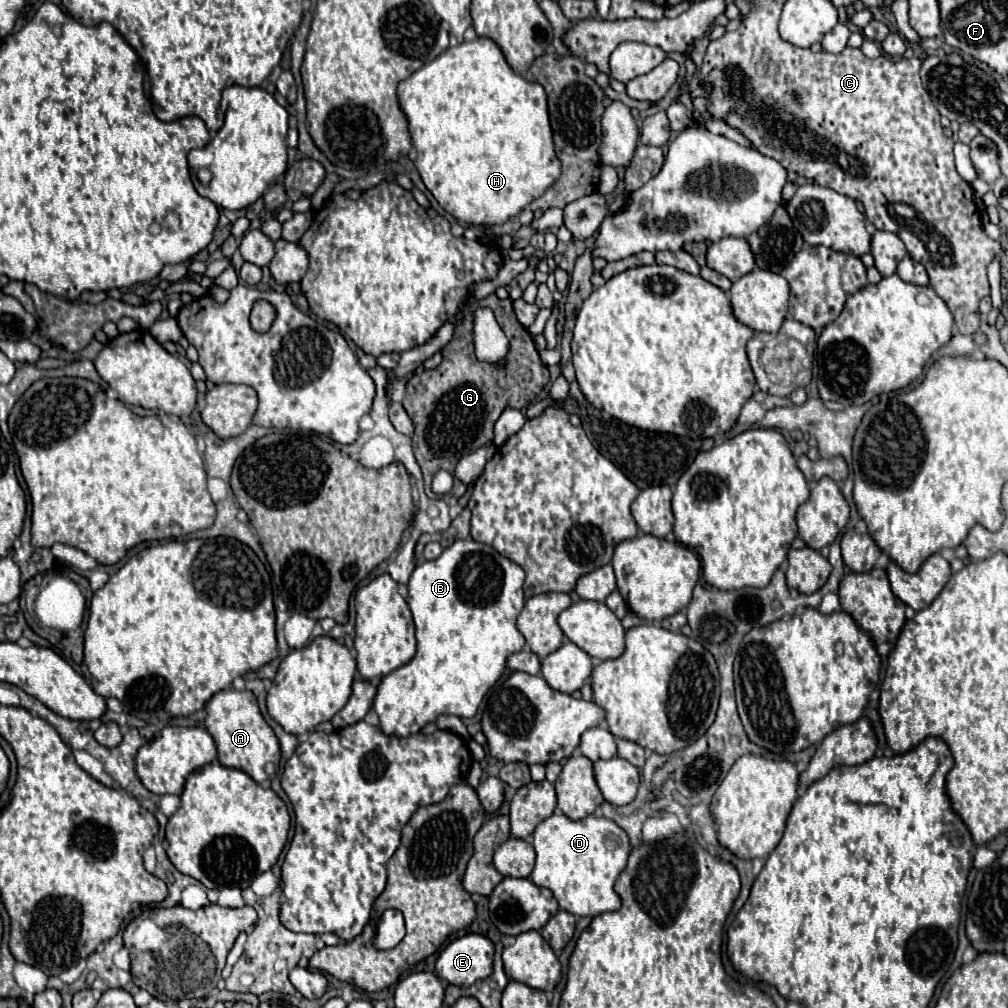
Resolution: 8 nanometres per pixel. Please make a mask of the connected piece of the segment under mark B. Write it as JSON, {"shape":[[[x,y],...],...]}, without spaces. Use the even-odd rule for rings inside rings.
{"shape":[[[473,538],[455,540],[439,558],[425,560],[415,566],[407,584],[407,604],[417,628],[417,654],[405,666],[387,674],[377,688],[375,712],[379,714],[381,730],[385,734],[415,734],[427,722],[435,722],[439,714],[455,714],[459,718],[475,716],[487,690],[501,678],[507,656],[525,646],[525,638],[515,626],[525,604],[523,580],[525,572],[521,566],[501,556],[489,544],[475,542]]]}

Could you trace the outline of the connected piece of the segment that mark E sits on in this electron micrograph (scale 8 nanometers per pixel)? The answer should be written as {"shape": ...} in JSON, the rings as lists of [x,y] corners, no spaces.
{"shape":[[[465,934],[447,944],[439,954],[435,972],[449,984],[467,988],[475,980],[483,980],[493,972],[495,946],[481,934]]]}

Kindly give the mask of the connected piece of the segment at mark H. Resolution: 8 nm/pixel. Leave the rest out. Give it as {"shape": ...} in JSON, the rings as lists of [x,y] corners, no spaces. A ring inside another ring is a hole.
{"shape":[[[477,38],[445,50],[433,62],[401,80],[397,94],[409,120],[412,144],[417,150],[415,166],[423,184],[439,206],[459,222],[475,226],[505,224],[561,176],[545,90],[537,82],[529,82],[511,70],[501,48],[493,40]]]}

